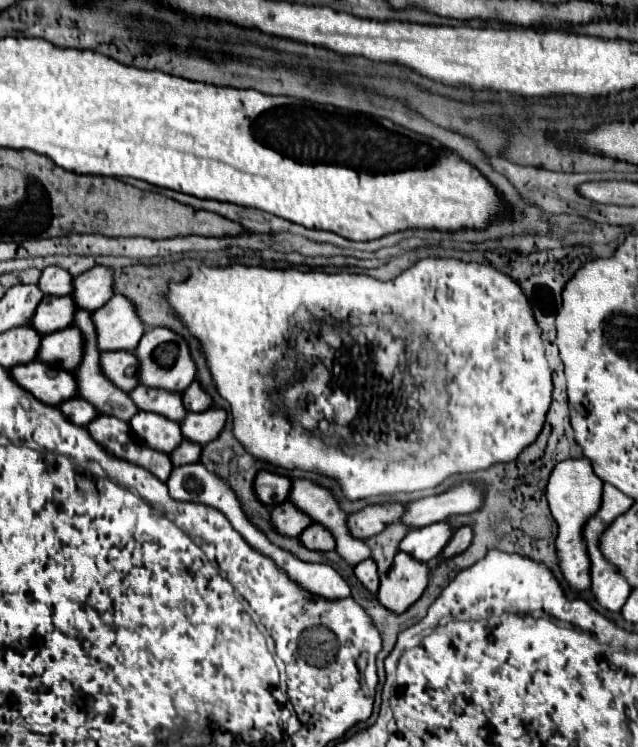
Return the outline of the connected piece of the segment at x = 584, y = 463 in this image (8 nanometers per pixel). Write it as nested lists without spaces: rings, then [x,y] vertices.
[[[571,458],[571,460],[559,462],[553,468],[549,484],[547,484],[549,508],[559,528],[557,554],[561,560],[561,570],[565,580],[575,592],[581,592],[591,586],[591,578],[589,578],[591,564],[589,564],[587,544],[583,538],[583,528],[601,506],[601,488],[603,488],[603,480],[593,472],[593,464],[587,458]]]

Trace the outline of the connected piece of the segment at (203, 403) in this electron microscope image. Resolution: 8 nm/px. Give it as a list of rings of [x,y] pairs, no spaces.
[[[197,380],[183,392],[183,402],[191,412],[205,412],[213,404],[211,396],[203,390],[203,386]]]

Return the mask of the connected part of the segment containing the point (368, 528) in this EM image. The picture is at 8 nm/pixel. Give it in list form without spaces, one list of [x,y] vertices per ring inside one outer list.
[[[385,502],[385,504],[369,504],[359,512],[349,516],[351,534],[357,538],[369,538],[391,522],[401,522],[401,516],[407,512],[407,504],[401,502]]]

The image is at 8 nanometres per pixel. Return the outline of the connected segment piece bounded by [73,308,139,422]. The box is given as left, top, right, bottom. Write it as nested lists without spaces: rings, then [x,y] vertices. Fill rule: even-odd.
[[[81,308],[81,310],[75,312],[75,322],[73,322],[73,326],[81,328],[81,332],[85,334],[85,360],[81,362],[81,368],[75,370],[75,372],[77,372],[79,396],[85,398],[85,400],[89,400],[89,402],[99,410],[99,414],[117,416],[117,418],[129,422],[129,420],[139,412],[139,408],[137,408],[137,404],[133,404],[133,398],[131,398],[127,392],[123,392],[121,388],[117,388],[117,386],[103,374],[101,364],[99,364],[101,352],[97,352],[97,350],[99,350],[99,348],[97,348],[97,332],[95,332],[95,324],[93,324],[91,314],[93,314],[93,312]]]

